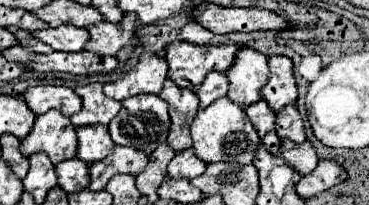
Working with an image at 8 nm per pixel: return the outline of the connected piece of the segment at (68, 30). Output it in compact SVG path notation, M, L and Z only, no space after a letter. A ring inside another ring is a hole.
M62 24L58 28L36 30L32 32L32 36L52 46L52 50L60 50L60 52L80 52L90 38L86 28L74 28L68 24Z

